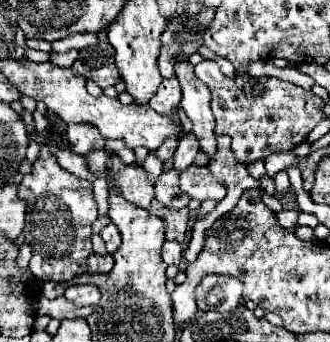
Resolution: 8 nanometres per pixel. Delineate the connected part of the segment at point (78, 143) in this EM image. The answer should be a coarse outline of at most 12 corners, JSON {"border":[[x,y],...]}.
{"border":[[68,125],[70,147],[78,155],[104,149],[94,125]]}

